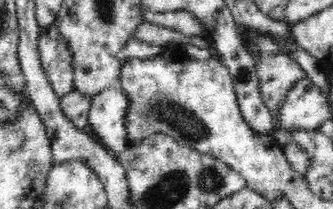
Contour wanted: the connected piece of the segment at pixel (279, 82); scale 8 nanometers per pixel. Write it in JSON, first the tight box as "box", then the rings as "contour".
{"box":[256,53,307,127],"contour":[[[284,53],[273,57],[263,57],[256,65],[256,69],[260,80],[261,97],[271,111],[274,127],[276,113],[279,113],[287,92],[297,81],[307,76],[297,61]]]}

